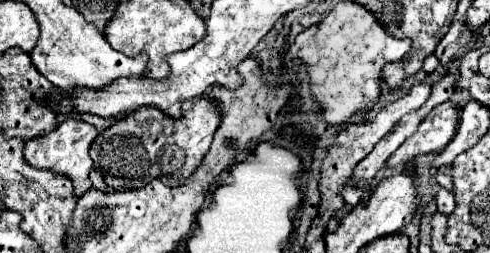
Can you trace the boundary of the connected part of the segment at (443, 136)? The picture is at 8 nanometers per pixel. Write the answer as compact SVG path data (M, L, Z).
M447 101L437 105L419 125L417 133L405 139L405 143L389 157L387 165L393 167L395 163L407 163L415 159L419 153L441 151L455 135L459 125L459 109L455 103Z

